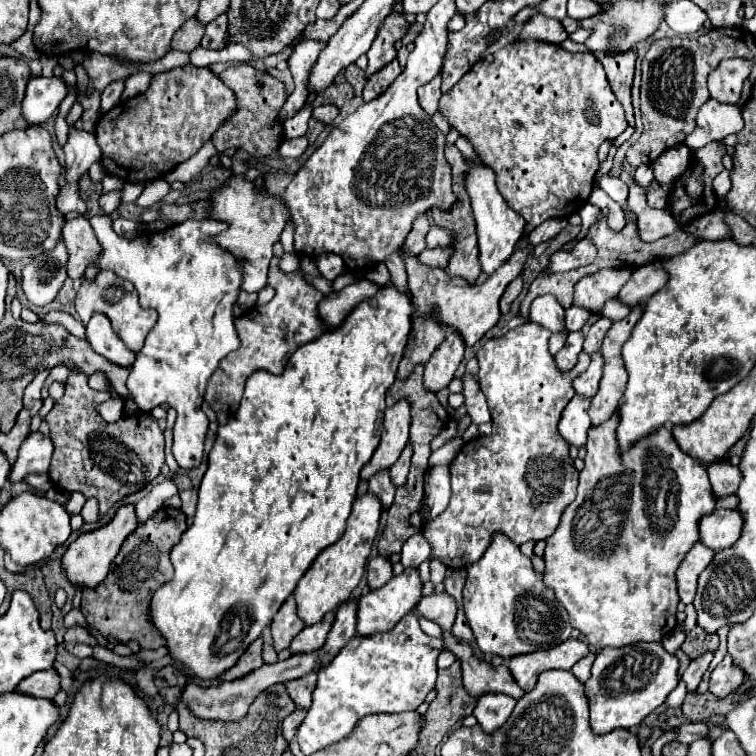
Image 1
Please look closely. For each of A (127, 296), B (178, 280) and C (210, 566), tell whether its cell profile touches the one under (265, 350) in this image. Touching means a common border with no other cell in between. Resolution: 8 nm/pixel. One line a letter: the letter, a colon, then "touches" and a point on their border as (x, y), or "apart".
A: apart
B: touches (224, 358)
C: touches (273, 373)

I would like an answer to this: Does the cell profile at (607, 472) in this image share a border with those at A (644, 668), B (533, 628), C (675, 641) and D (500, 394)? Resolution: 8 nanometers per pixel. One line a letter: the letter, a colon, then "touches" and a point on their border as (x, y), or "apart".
A: touches (629, 644)
B: touches (558, 600)
C: touches (667, 634)
D: touches (566, 506)

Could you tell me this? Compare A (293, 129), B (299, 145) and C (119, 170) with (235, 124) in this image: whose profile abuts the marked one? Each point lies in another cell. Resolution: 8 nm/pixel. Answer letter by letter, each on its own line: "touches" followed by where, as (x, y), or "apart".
A: touches (283, 130)
B: touches (279, 146)
C: touches (235, 100)

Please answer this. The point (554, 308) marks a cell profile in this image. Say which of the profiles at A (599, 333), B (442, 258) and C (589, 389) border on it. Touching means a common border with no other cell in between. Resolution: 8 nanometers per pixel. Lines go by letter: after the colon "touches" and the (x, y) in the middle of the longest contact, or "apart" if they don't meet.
A: apart
B: apart
C: apart

